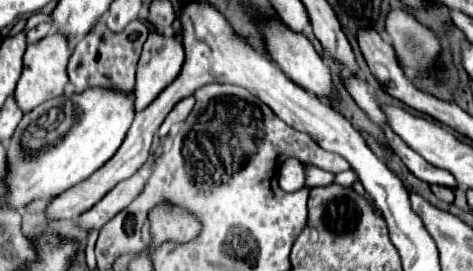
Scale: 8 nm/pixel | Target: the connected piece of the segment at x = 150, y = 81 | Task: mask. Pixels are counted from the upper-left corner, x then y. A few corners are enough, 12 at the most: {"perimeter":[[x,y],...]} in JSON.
{"perimeter":[[150,32],[136,70],[136,110],[178,74],[178,36]]}

